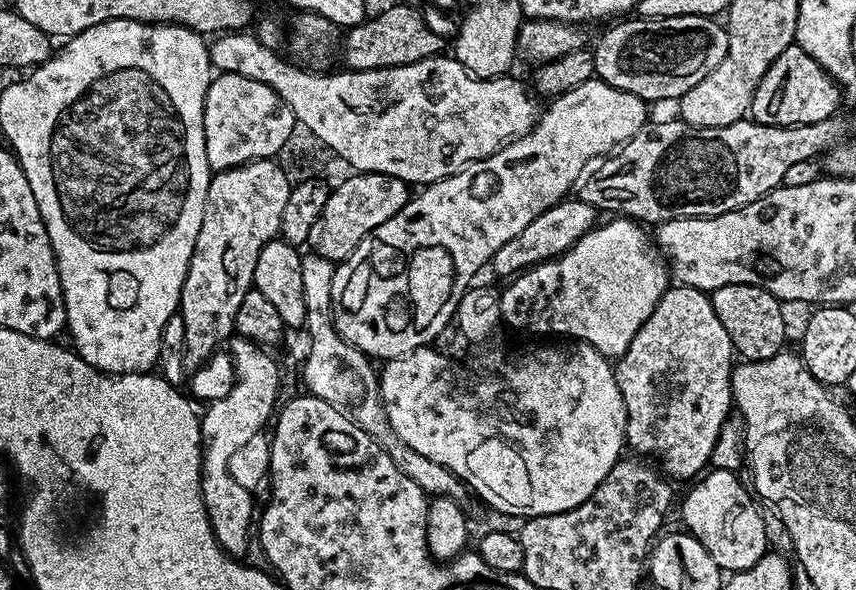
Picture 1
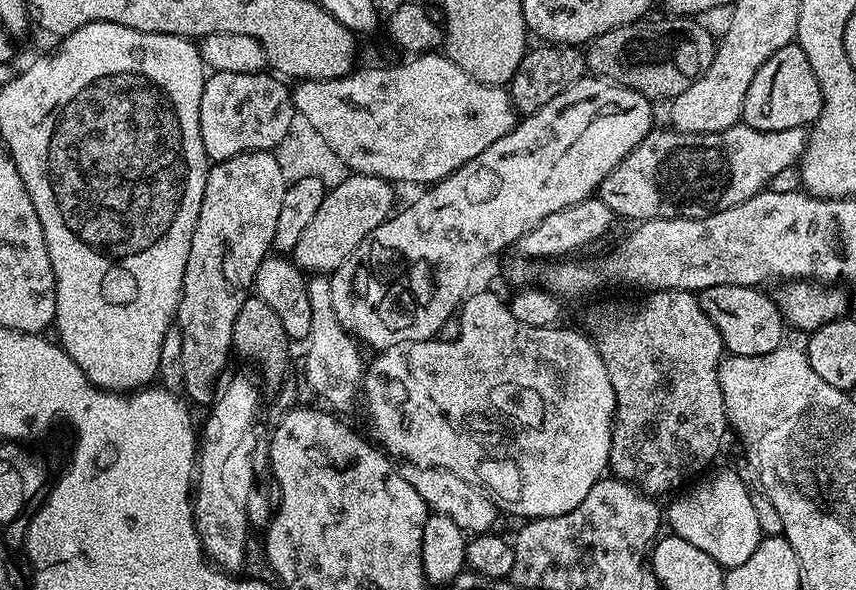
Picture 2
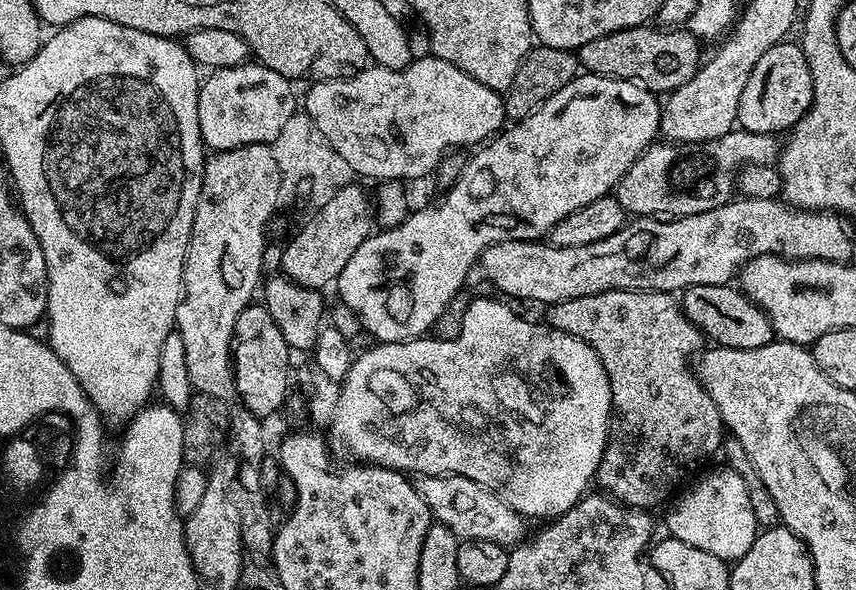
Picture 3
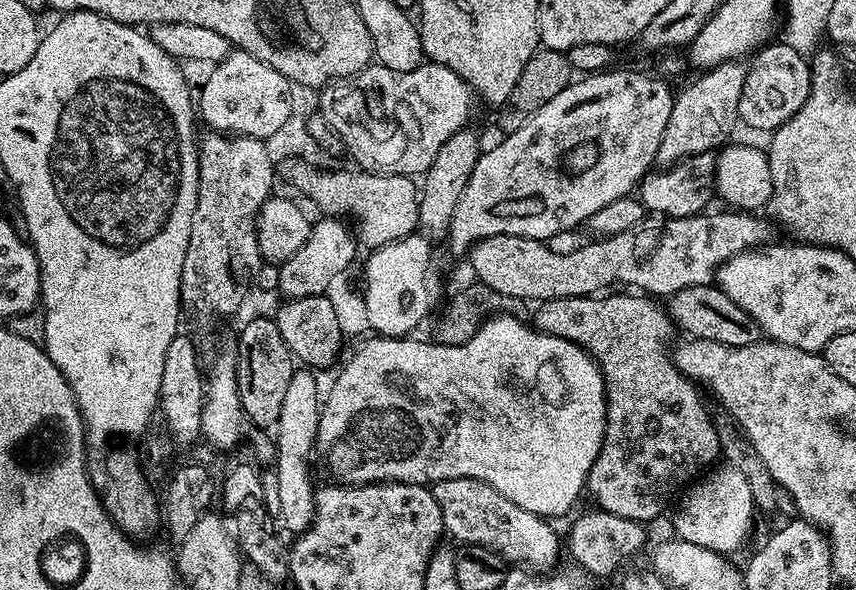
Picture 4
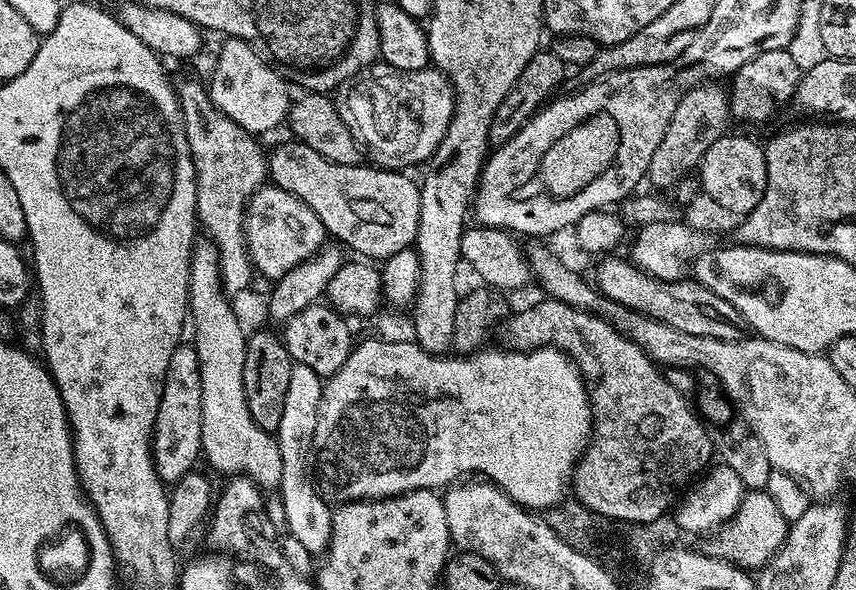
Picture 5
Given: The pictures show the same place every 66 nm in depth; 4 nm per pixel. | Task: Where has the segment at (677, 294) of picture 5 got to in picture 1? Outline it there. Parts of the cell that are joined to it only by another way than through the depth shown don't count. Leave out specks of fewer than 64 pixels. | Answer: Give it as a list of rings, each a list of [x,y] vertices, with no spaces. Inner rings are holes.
[[[731,284],[715,288],[710,295],[718,322],[726,326],[733,349],[739,355],[741,352],[744,360],[765,360],[785,347],[784,339],[788,336],[788,324],[784,321],[785,305],[777,296],[770,294],[770,290],[753,284]]]

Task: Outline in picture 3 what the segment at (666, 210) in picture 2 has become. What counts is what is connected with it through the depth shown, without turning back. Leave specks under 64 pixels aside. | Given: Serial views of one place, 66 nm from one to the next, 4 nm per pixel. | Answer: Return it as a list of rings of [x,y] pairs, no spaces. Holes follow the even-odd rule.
[[[733,130],[722,134],[722,138],[710,138],[706,142],[653,142],[617,182],[614,195],[625,213],[636,218],[679,218],[706,214],[733,199],[738,188],[737,177],[745,165],[771,165],[779,157],[781,145],[778,140],[776,144],[776,140],[777,137],[772,134]]]

